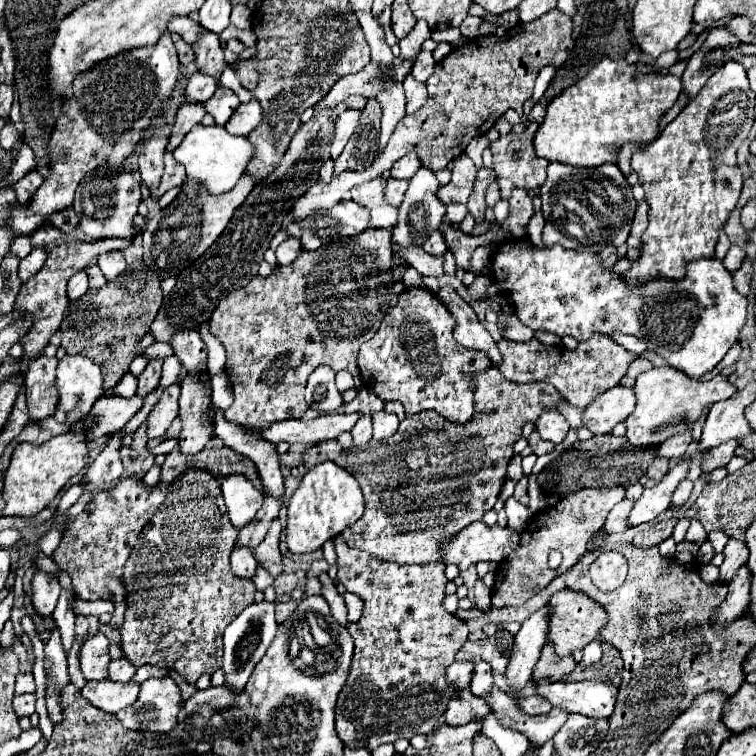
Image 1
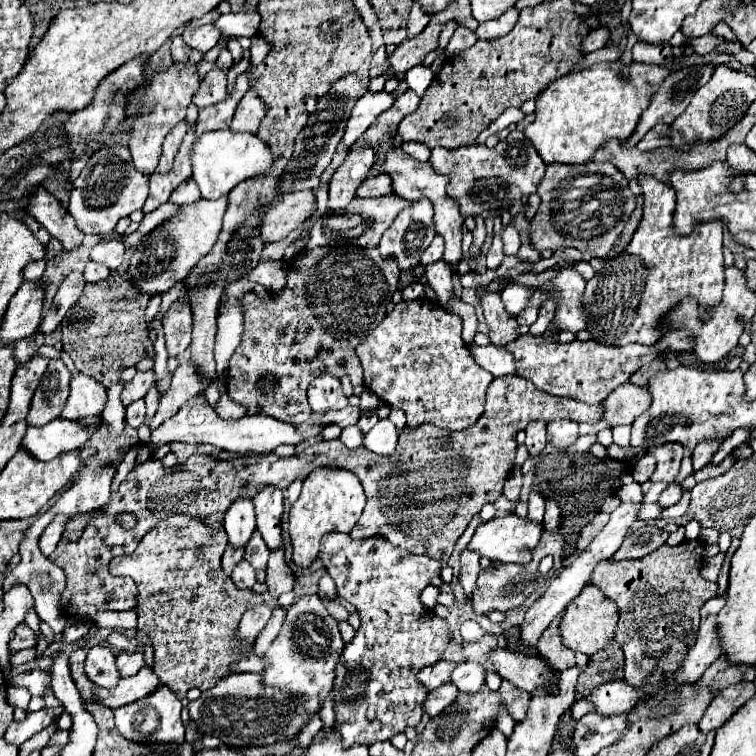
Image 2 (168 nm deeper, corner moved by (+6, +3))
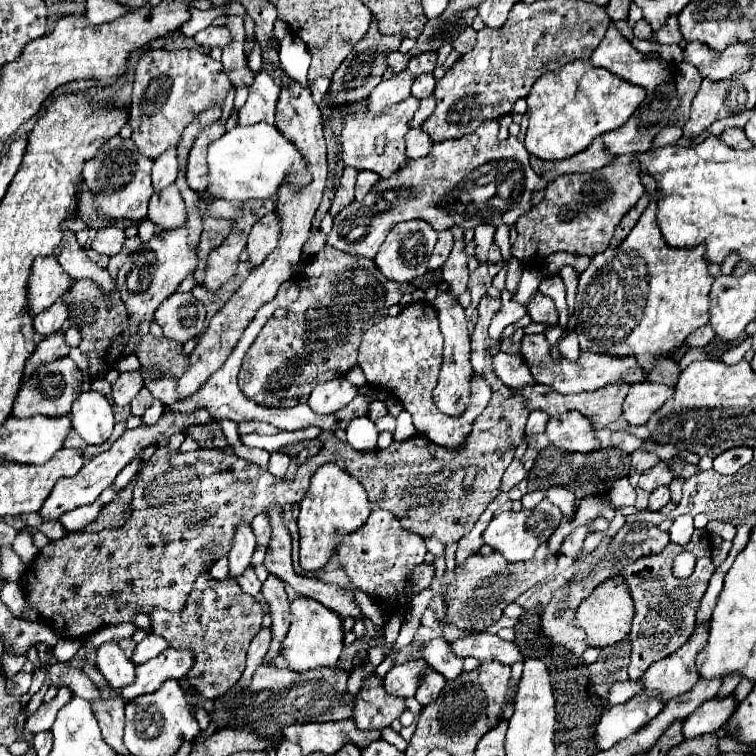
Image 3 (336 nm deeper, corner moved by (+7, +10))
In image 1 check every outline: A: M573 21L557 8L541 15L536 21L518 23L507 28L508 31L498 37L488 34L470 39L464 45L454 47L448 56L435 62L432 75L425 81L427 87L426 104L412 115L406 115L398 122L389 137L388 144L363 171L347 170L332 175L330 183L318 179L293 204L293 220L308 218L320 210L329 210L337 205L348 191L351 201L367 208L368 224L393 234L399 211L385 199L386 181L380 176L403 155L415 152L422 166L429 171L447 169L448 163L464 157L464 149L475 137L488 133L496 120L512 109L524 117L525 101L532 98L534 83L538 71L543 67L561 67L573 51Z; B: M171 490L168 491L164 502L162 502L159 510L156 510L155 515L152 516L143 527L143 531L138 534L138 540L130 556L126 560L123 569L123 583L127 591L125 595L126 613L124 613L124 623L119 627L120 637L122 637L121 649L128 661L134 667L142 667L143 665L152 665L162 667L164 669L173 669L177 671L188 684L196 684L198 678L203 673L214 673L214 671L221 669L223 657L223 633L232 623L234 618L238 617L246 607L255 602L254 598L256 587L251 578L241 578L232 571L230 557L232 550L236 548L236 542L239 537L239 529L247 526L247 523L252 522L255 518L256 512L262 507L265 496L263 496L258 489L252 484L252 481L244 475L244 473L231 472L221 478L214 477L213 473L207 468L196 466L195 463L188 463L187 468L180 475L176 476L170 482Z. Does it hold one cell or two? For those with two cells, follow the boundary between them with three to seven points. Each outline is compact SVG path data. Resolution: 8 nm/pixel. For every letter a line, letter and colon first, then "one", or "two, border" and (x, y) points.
A: two, border (380, 176), (355, 185), (349, 191)
B: two, border (219, 478), (219, 487), (226, 512), (229, 520), (238, 530)

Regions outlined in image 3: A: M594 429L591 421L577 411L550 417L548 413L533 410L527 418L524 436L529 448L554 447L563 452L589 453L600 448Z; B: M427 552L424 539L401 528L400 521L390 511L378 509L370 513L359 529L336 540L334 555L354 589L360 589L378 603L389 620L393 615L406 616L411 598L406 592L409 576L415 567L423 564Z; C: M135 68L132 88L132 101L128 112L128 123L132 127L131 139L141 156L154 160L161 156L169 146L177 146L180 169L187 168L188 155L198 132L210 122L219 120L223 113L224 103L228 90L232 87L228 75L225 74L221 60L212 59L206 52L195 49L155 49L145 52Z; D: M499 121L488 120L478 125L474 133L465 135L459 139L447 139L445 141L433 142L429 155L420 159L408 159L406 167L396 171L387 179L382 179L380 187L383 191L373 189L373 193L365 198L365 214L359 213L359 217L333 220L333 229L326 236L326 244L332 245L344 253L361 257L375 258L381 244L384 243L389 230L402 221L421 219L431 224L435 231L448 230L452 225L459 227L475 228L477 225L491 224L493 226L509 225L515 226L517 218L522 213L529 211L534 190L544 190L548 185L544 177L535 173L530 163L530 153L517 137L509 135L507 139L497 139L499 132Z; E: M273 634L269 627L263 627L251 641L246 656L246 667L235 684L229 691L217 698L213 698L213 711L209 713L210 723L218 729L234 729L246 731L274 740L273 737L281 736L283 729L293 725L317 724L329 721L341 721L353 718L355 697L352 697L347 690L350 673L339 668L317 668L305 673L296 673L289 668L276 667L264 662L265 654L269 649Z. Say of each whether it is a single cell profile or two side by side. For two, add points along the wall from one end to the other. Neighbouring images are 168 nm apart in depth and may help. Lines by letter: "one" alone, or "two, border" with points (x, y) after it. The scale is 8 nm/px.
A: two, border (550, 417), (542, 432), (526, 436)
B: one
C: two, border (221, 104), (214, 103), (201, 110), (184, 127), (177, 146)
D: one
E: two, border (264, 662), (255, 669), (249, 682), (239, 683)

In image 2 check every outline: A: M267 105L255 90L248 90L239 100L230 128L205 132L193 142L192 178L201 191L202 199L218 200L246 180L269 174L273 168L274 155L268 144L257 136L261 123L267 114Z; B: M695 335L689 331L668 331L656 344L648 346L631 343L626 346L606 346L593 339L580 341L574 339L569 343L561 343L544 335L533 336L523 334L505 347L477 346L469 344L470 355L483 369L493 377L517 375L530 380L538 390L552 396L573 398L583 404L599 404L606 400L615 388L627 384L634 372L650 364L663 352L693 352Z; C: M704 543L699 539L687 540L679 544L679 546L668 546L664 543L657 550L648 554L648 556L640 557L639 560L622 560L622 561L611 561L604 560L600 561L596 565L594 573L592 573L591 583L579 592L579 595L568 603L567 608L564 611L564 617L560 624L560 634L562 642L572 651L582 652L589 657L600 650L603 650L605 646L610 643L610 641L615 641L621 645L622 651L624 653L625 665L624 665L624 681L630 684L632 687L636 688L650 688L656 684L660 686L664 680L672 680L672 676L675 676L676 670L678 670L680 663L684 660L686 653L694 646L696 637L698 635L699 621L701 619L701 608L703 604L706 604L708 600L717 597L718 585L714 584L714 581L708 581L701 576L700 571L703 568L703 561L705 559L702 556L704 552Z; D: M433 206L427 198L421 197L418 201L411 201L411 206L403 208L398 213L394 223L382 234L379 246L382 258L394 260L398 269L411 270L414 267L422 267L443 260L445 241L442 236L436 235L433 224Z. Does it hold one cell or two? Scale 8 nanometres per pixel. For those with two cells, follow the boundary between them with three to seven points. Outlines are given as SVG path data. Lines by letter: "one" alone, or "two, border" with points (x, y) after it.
A: two, border (228, 129), (236, 132), (249, 131), (256, 134)
B: two, border (505, 346), (513, 356), (517, 374)
C: two, border (590, 583), (598, 587), (618, 608), (618, 621), (613, 636), (614, 640)
D: two, border (436, 235), (421, 254), (420, 265)

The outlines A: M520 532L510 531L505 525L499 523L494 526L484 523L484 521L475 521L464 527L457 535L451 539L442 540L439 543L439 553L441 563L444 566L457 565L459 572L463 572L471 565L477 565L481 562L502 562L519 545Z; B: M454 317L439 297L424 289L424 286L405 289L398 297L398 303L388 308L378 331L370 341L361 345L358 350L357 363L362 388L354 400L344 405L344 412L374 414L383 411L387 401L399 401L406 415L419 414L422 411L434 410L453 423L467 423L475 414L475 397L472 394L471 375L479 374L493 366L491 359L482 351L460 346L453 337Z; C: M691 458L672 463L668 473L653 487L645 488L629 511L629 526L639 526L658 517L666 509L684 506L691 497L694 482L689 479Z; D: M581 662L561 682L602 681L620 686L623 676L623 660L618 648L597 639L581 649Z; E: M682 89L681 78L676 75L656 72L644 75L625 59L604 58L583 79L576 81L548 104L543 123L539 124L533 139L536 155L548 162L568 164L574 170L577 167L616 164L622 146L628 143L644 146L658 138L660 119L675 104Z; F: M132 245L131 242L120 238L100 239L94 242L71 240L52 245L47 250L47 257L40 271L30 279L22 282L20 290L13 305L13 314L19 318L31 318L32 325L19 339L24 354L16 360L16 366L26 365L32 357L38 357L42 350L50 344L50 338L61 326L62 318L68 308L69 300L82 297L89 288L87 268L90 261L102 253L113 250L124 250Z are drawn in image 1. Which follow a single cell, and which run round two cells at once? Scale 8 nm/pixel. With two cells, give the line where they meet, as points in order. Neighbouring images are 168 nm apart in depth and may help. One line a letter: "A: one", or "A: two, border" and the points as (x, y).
A: one
B: two, border (363, 386), (366, 386), (385, 401)
C: two, border (688, 477), (673, 490), (670, 499), (672, 506)
D: two, border (601, 642), (602, 654), (599, 659), (587, 665), (581, 662)
E: one
F: two, border (86, 270), (79, 270), (67, 281), (66, 294), (69, 299)

